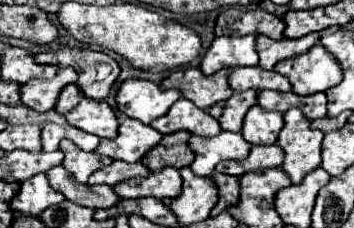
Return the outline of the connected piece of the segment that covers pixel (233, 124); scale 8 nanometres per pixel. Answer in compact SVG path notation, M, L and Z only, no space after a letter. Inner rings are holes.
M256 90L234 92L232 98L214 104L208 112L220 122L222 130L240 132L242 124L244 124L244 116L256 104L256 100L258 100L258 92Z

